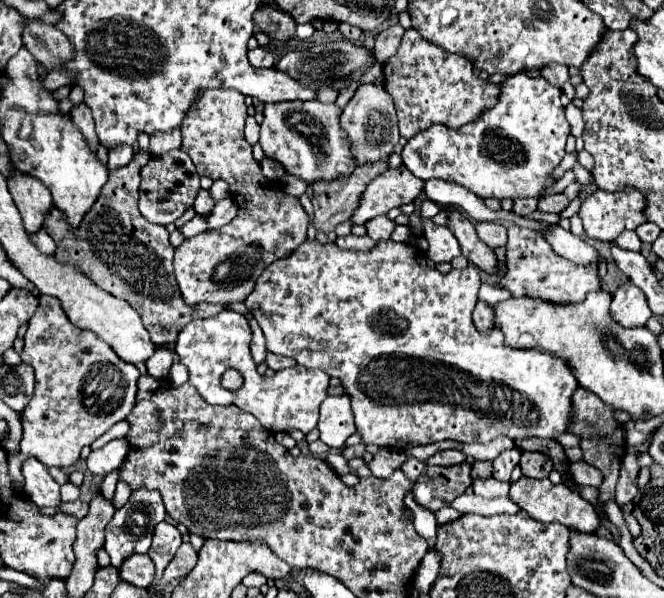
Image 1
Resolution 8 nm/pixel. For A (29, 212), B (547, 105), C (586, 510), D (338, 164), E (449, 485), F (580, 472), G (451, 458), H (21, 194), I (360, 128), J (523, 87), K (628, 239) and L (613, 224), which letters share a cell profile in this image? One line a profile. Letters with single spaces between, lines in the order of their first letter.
A H
B J
C
D
E
F
G
I
K
L

